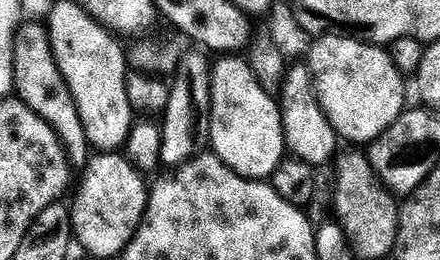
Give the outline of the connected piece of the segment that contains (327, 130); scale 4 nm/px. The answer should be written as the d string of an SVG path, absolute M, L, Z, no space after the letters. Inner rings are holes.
M291 64L287 68L280 94L280 108L287 150L309 165L323 167L322 165L327 164L326 166L329 166L339 152L340 138L330 122L329 115L324 111L322 100L318 98L318 92L314 86L314 75L309 64Z

